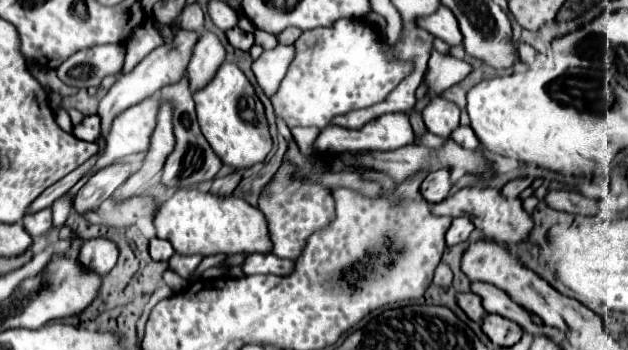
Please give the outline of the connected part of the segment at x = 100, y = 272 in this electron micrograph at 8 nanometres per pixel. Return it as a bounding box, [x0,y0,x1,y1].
[78,238,119,276]

